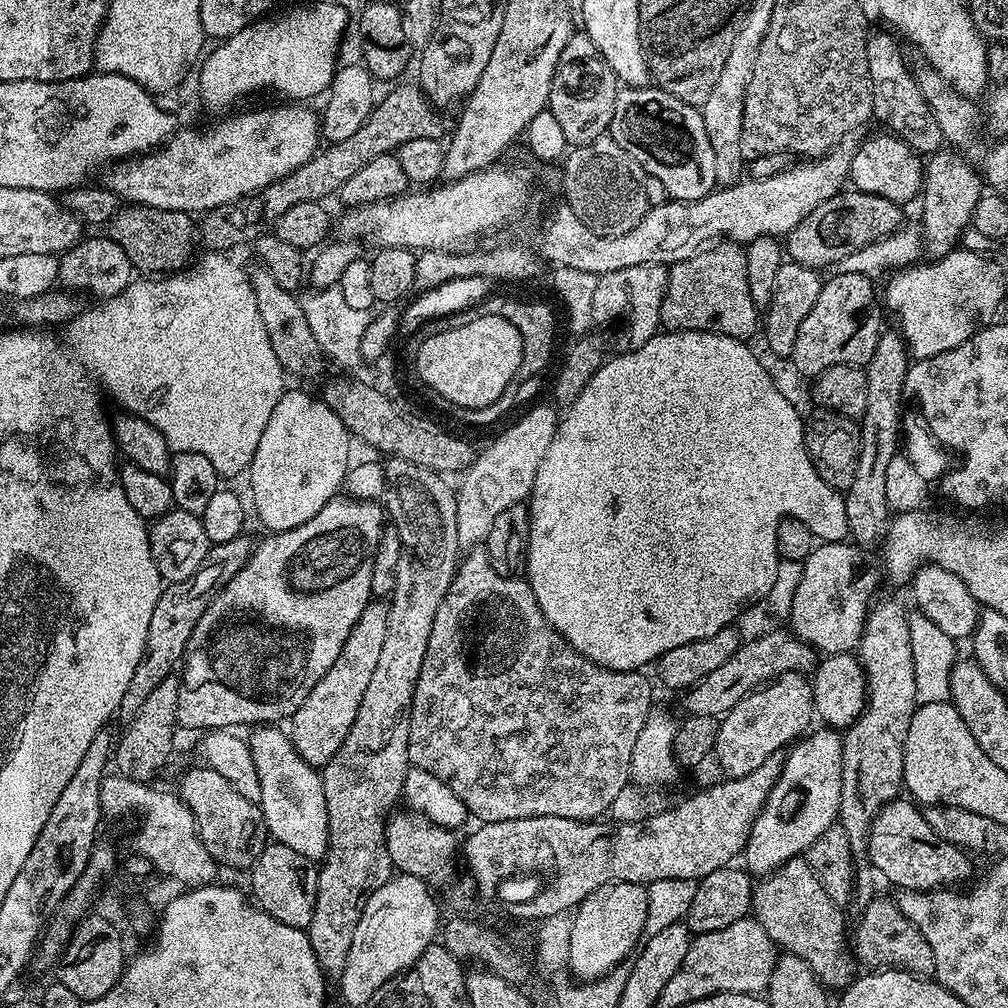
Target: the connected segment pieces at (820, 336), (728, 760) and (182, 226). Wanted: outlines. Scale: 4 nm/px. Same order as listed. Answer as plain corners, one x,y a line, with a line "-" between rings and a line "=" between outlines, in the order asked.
837,271
823,281
818,294
818,302
806,314
802,326
798,326
798,338
794,338
794,350
790,357
790,363
807,378
815,378
822,375
830,366
842,366
843,364
854,364
857,366
867,365
868,360
874,354
874,346
878,346
878,338
882,331
880,325
881,305
878,303
878,292
872,289
874,280
863,273
850,273
=
802,672
782,674
777,680
755,688
742,698
742,702
724,713
717,730
714,759
720,763
725,777
750,774
750,770
758,770
758,766
762,766
770,754
787,749
797,737
807,733
813,727
815,716
811,679
=
122,206
107,225
106,232
126,250
126,258
130,258
133,269
140,274
176,274
187,269
193,259
194,220
186,212

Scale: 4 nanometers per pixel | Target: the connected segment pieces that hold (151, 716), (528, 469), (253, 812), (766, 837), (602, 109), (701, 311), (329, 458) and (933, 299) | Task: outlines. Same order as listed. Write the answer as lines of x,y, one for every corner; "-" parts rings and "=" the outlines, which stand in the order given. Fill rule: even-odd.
179,675
167,676
154,691
146,697
146,702
138,706
138,714
132,720
127,721
125,730
114,744
114,768
122,776
128,776
132,780
151,781
151,776
156,776
164,768
168,755
172,752
172,743
178,733
178,694
180,693
=
551,403
536,404
521,420
516,420
484,453
477,455
472,465
463,473
460,488
455,489
456,517
458,518
458,542
461,549
467,550
483,545
484,539
490,534
490,526
494,526
494,518
502,514
502,510
510,510
510,506
524,504
532,495
535,468
546,458
546,450
550,450
550,442
554,442
556,428
560,425
561,417
556,416
557,409
=
207,766
190,769
180,780
178,795
190,806
190,814
194,814
194,822
198,822
200,840
217,865
251,870
270,840
259,803
242,798
217,770
=
827,726
818,728
809,731
807,735
797,739
791,745
790,751
784,756
784,765
778,782
770,790
758,818
752,824
742,853
742,864
753,877
771,876
780,865
788,860
795,860
803,854
810,846
810,842
814,842
814,838
822,834
822,830
831,828
837,823
842,798
842,758
840,755
844,749
844,742
839,731
=
582,30
573,31
570,42
562,46
558,66
554,70
554,82
550,82
550,98
547,109
551,111
572,146
589,144
601,139
608,132
614,118
614,102
618,81
614,70
602,58
598,46
=
716,242
671,265
660,323
674,332
713,332
726,338
751,341
751,336
758,332
758,309
754,298
750,298
744,248
735,242
=
285,391
284,397
274,406
262,438
258,438
258,450
254,450
252,462
247,469
248,484
252,487
252,504
256,507
256,516
268,527
269,533
285,532
294,526
302,526
333,500
344,488
344,478
348,474
348,427
330,410
319,395
311,396
308,392
=
953,250
928,262
932,264
920,262
887,277
884,292
882,288
883,307
900,319
899,331
916,360
934,358
934,354
962,346
966,338
997,319
996,311
1004,300
1004,272
987,259
978,252

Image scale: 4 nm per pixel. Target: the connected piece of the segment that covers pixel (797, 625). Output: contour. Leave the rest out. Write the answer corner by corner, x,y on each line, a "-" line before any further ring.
844,542
817,543
802,561
801,581
794,590
790,615
792,635
829,656
851,653
859,645
864,620
874,600
872,591
876,588
875,574
864,572
864,556
860,553
863,551
855,543
840,543

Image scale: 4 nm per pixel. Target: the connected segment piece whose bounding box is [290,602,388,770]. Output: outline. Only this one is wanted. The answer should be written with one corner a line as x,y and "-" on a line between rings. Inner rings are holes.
369,602
366,610
362,610
362,618
350,630
350,638
342,646
342,654
326,670
326,674
306,694
306,702
298,706
298,710
290,717
290,737
294,750
315,769
323,769
324,765
338,754
346,734
354,726
354,718
358,718
358,706
362,706
362,694
366,694
366,686
370,686
370,678
378,667
378,658
382,654
382,646
386,643
388,626
388,604

